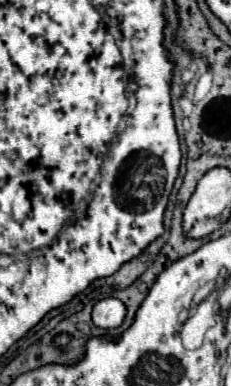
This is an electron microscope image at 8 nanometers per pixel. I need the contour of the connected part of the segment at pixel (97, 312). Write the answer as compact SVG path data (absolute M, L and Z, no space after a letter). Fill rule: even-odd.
M114 297L98 301L92 309L92 321L96 327L102 327L102 329L120 327L124 317L126 317L126 307L120 299L114 299Z

